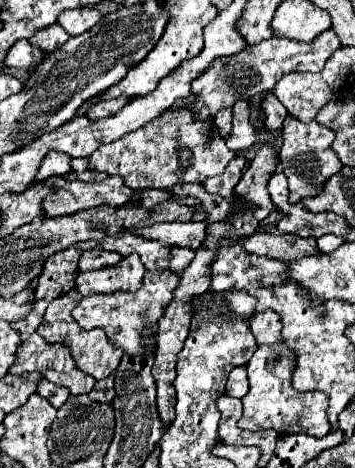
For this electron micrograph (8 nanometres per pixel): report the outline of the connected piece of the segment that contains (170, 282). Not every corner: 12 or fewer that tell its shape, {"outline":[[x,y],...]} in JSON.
{"outline":[[150,271],[138,291],[66,295],[82,329],[126,355],[146,353],[178,275]]}

